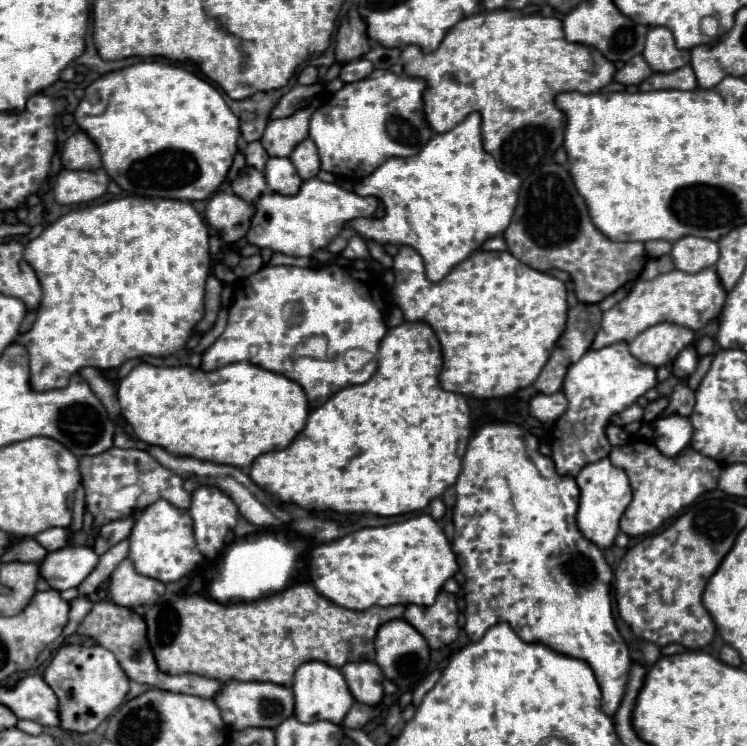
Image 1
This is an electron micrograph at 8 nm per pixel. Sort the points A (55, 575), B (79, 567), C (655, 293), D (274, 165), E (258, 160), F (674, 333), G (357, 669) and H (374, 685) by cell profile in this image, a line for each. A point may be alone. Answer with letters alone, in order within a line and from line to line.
A B
C
D
E
F
G H

